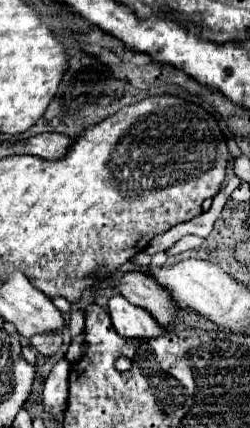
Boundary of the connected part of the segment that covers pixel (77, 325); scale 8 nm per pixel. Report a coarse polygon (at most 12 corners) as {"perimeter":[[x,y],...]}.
{"perimeter":[[73,309],[68,326],[75,337],[85,328],[85,318],[80,309]]}

